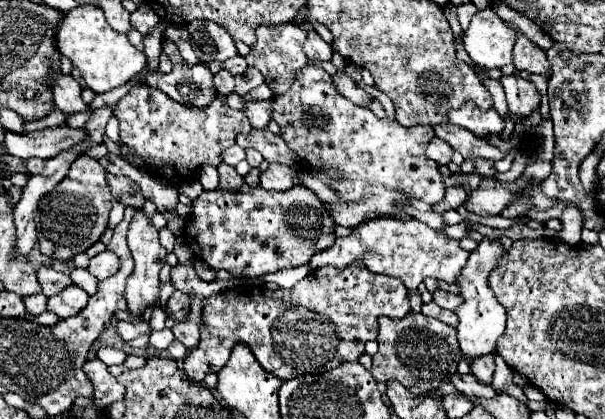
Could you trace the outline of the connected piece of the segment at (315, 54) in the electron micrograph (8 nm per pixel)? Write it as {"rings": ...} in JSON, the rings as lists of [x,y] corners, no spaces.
{"rings":[[[309,32],[307,34],[307,42],[303,42],[303,52],[307,54],[307,58],[321,60],[321,62],[331,60],[331,56],[333,56],[331,46],[327,42],[323,42],[317,32]]]}

